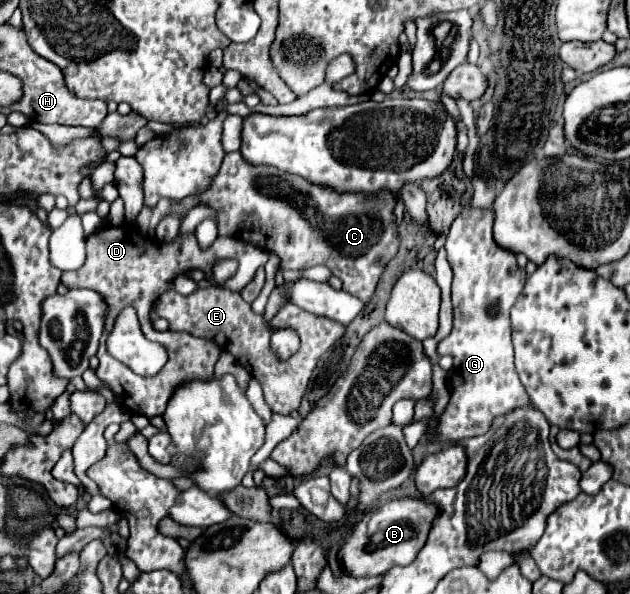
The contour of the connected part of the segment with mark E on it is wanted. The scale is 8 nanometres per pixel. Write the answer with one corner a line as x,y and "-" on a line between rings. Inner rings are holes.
214,286
198,288
198,292
192,292
190,296
182,296
176,290
164,292
158,298
154,312
170,322
170,330
182,330
198,338
214,340
222,350
228,350
238,360
238,364
262,384
266,404
276,414
290,414
300,406
318,360
334,346
334,342
338,342
344,336
346,330
342,324
300,310
296,304
282,306
280,312
274,316
274,320
266,322
262,314
254,314
250,304
242,302
240,294
-
286,326
296,328
302,344
300,350
290,360
280,362
270,352
270,336
272,332
276,332
276,328
286,328

